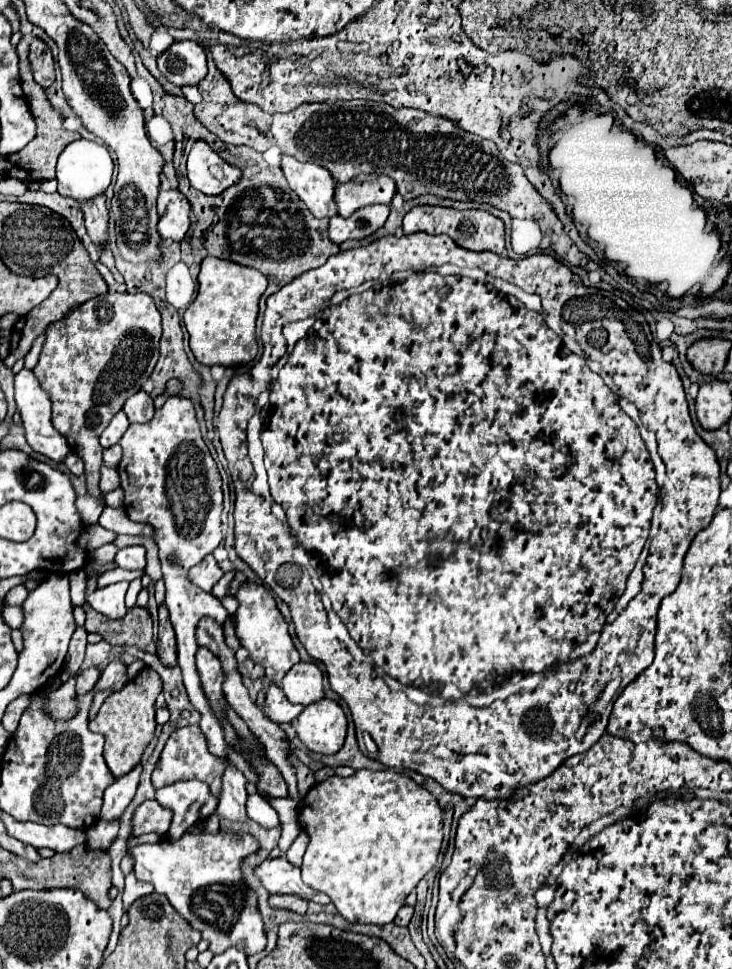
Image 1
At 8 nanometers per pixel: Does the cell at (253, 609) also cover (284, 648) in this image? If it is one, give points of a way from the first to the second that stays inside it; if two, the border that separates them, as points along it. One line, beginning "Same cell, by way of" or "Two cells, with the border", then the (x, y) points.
Same cell, by way of (266, 630)

